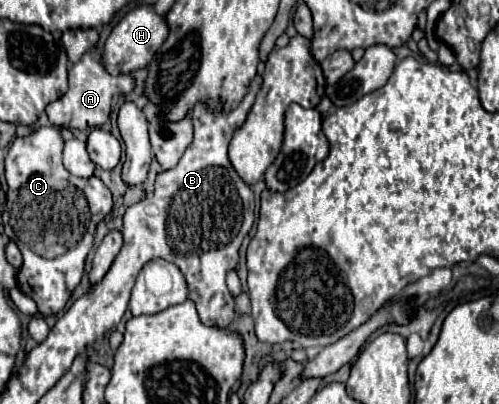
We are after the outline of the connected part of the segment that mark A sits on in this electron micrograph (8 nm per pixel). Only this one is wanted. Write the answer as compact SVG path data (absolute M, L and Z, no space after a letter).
M87 50L83 58L69 70L69 90L55 102L47 104L47 116L53 126L65 126L65 128L97 128L109 120L111 112L111 98L119 92L119 80L105 72L101 64L101 54L97 50Z

